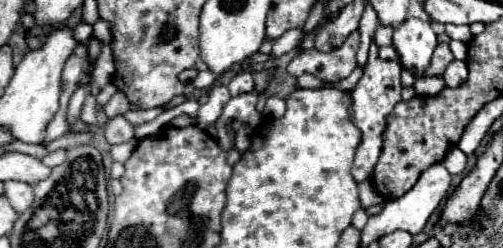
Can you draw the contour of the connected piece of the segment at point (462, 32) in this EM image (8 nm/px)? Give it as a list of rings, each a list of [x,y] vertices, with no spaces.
[[[447,24],[445,26],[445,32],[449,34],[449,38],[451,40],[461,40],[461,42],[469,42],[473,36],[471,36],[471,32],[469,32],[469,26],[467,24],[463,24],[463,26],[455,26],[455,24]]]

